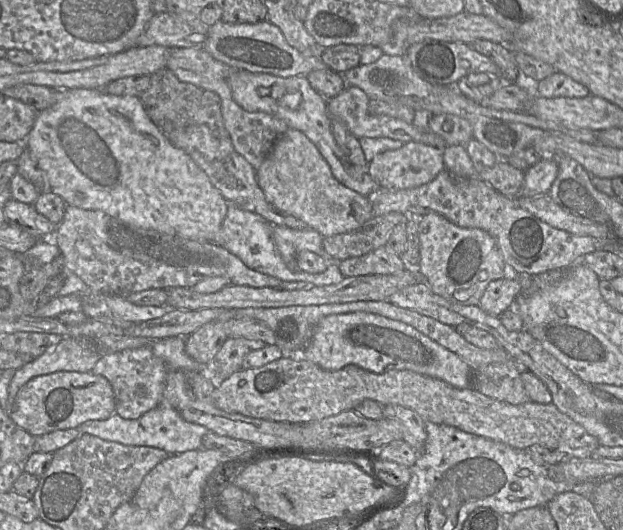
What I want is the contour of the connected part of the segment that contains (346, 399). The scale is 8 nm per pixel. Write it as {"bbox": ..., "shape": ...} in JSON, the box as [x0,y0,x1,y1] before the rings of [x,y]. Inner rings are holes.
{"bbox":[212,355,599,458],"shape":[[[300,355],[292,356],[292,357],[281,357],[278,360],[272,361],[266,365],[263,365],[262,367],[259,368],[241,368],[240,370],[236,371],[233,373],[231,376],[229,376],[227,379],[222,381],[220,384],[215,384],[214,383],[214,391],[212,393],[212,400],[214,405],[220,409],[223,410],[227,413],[238,413],[247,417],[252,417],[252,418],[257,418],[257,419],[264,419],[264,420],[271,420],[271,421],[276,421],[276,422],[286,422],[286,423],[307,423],[307,422],[312,422],[312,421],[317,421],[317,420],[322,420],[324,418],[337,415],[341,412],[348,411],[348,410],[353,410],[353,408],[359,404],[361,401],[365,399],[371,399],[379,403],[381,406],[389,405],[389,404],[394,404],[394,405],[399,405],[402,407],[409,408],[413,411],[415,411],[417,414],[419,414],[425,422],[432,422],[435,424],[443,424],[443,425],[448,425],[455,427],[461,431],[464,431],[469,434],[477,435],[480,437],[484,437],[496,442],[501,442],[506,445],[509,445],[512,448],[515,449],[521,449],[521,450],[526,450],[529,447],[538,444],[541,445],[549,450],[559,450],[559,451],[565,451],[568,452],[568,454],[571,454],[571,457],[581,457],[581,458],[587,458],[589,457],[589,453],[593,451],[595,448],[599,446],[597,439],[588,434],[584,427],[573,421],[571,418],[569,418],[567,415],[561,413],[552,403],[550,404],[539,404],[539,403],[534,403],[532,401],[528,401],[523,404],[519,405],[512,405],[507,402],[503,401],[498,401],[493,398],[489,398],[480,392],[478,392],[476,389],[473,387],[468,387],[465,389],[457,389],[449,384],[445,383],[444,381],[441,381],[439,379],[435,379],[432,377],[428,377],[425,375],[421,375],[418,373],[415,373],[413,371],[409,370],[391,370],[388,372],[385,372],[383,374],[375,374],[370,371],[364,370],[358,366],[355,365],[347,365],[344,368],[337,370],[337,371],[328,371],[320,368],[318,365],[302,358]]]}

